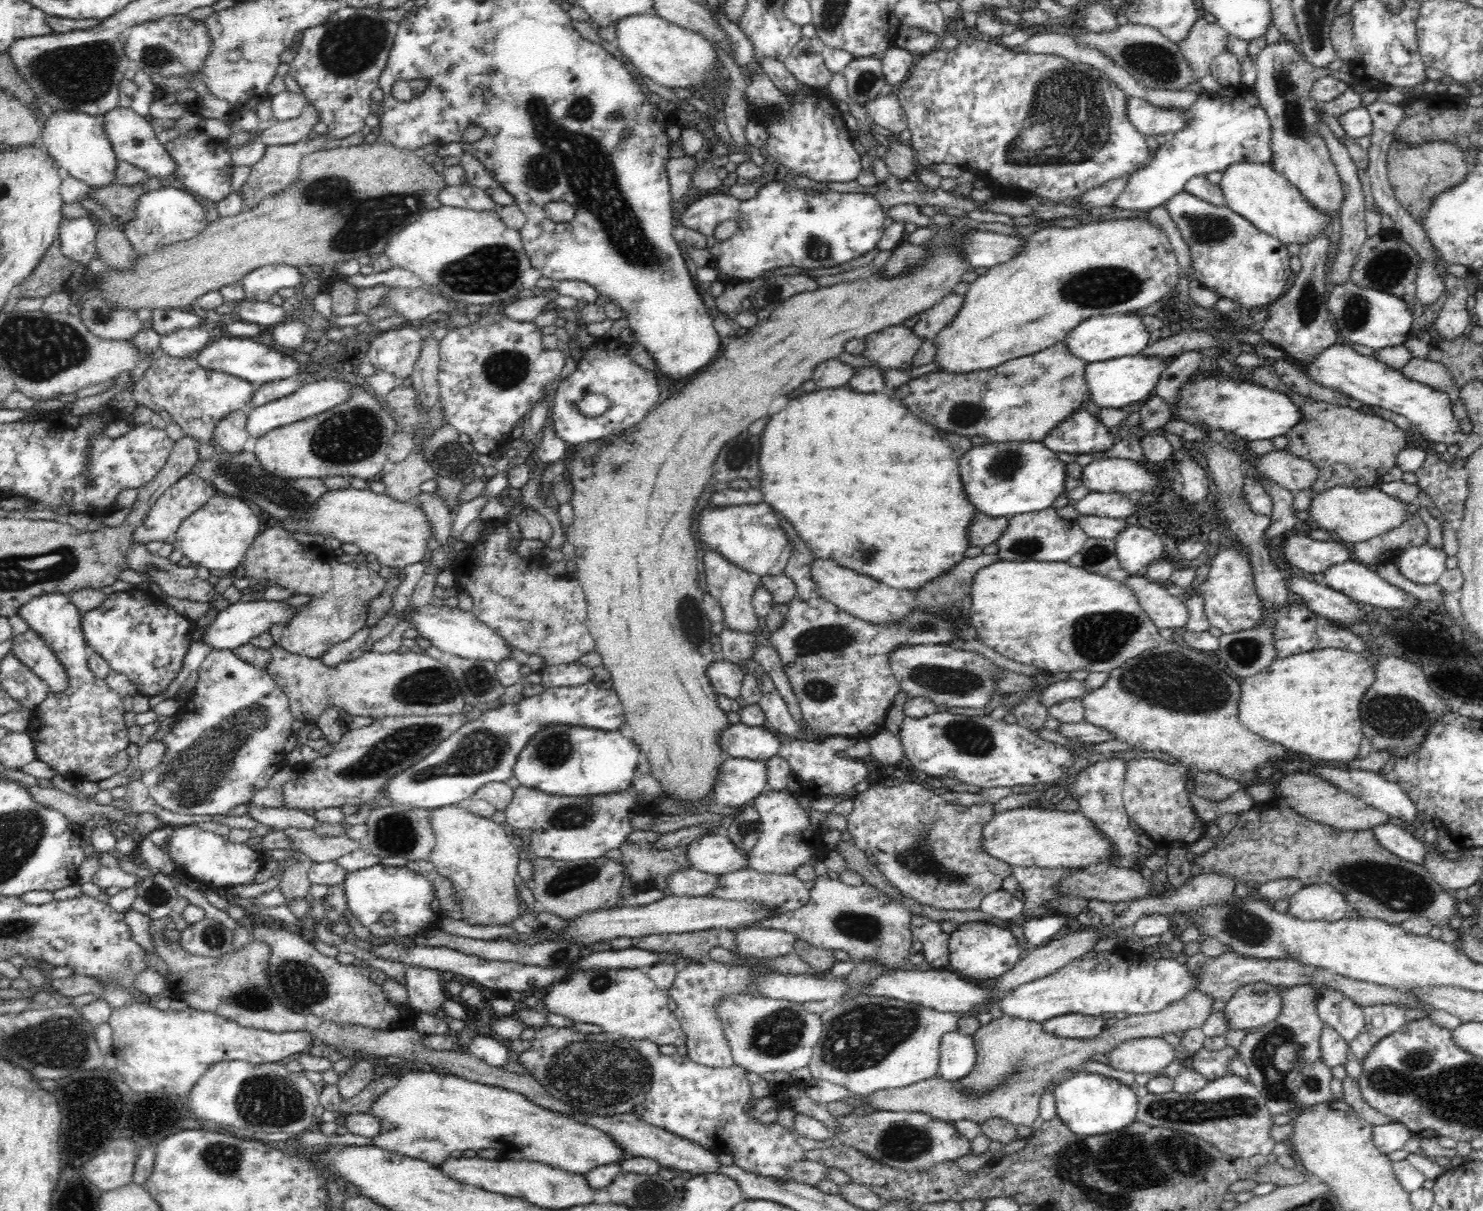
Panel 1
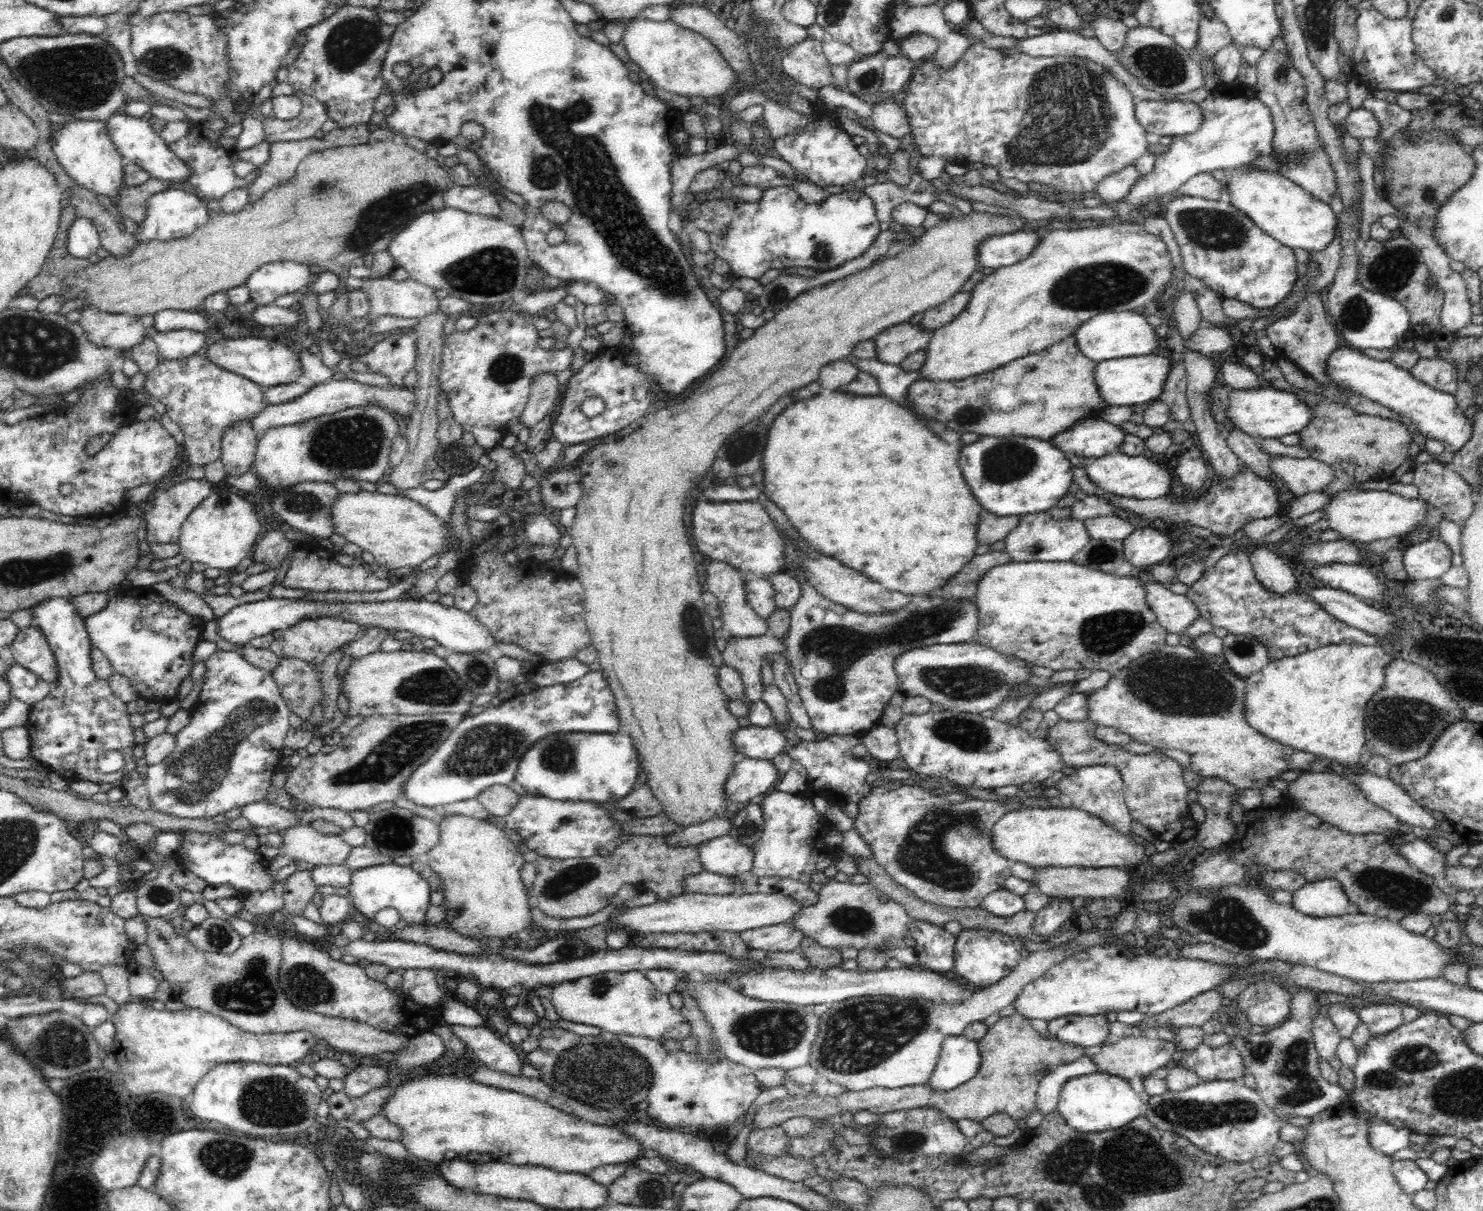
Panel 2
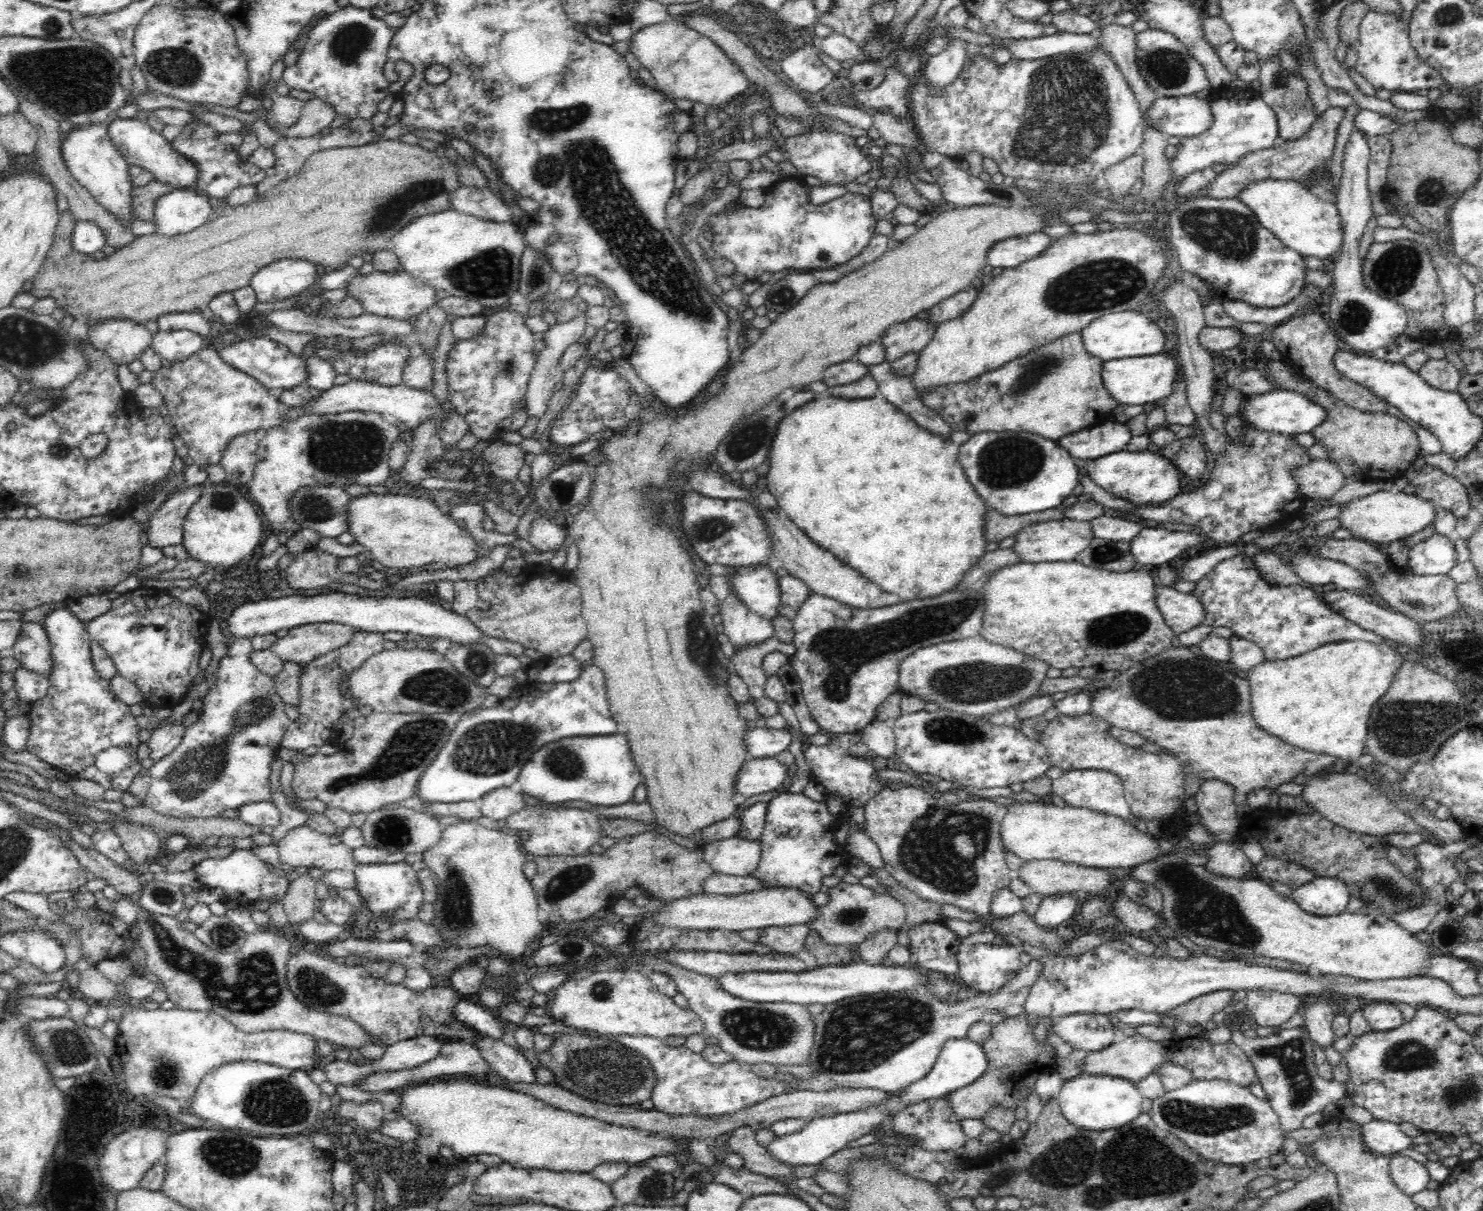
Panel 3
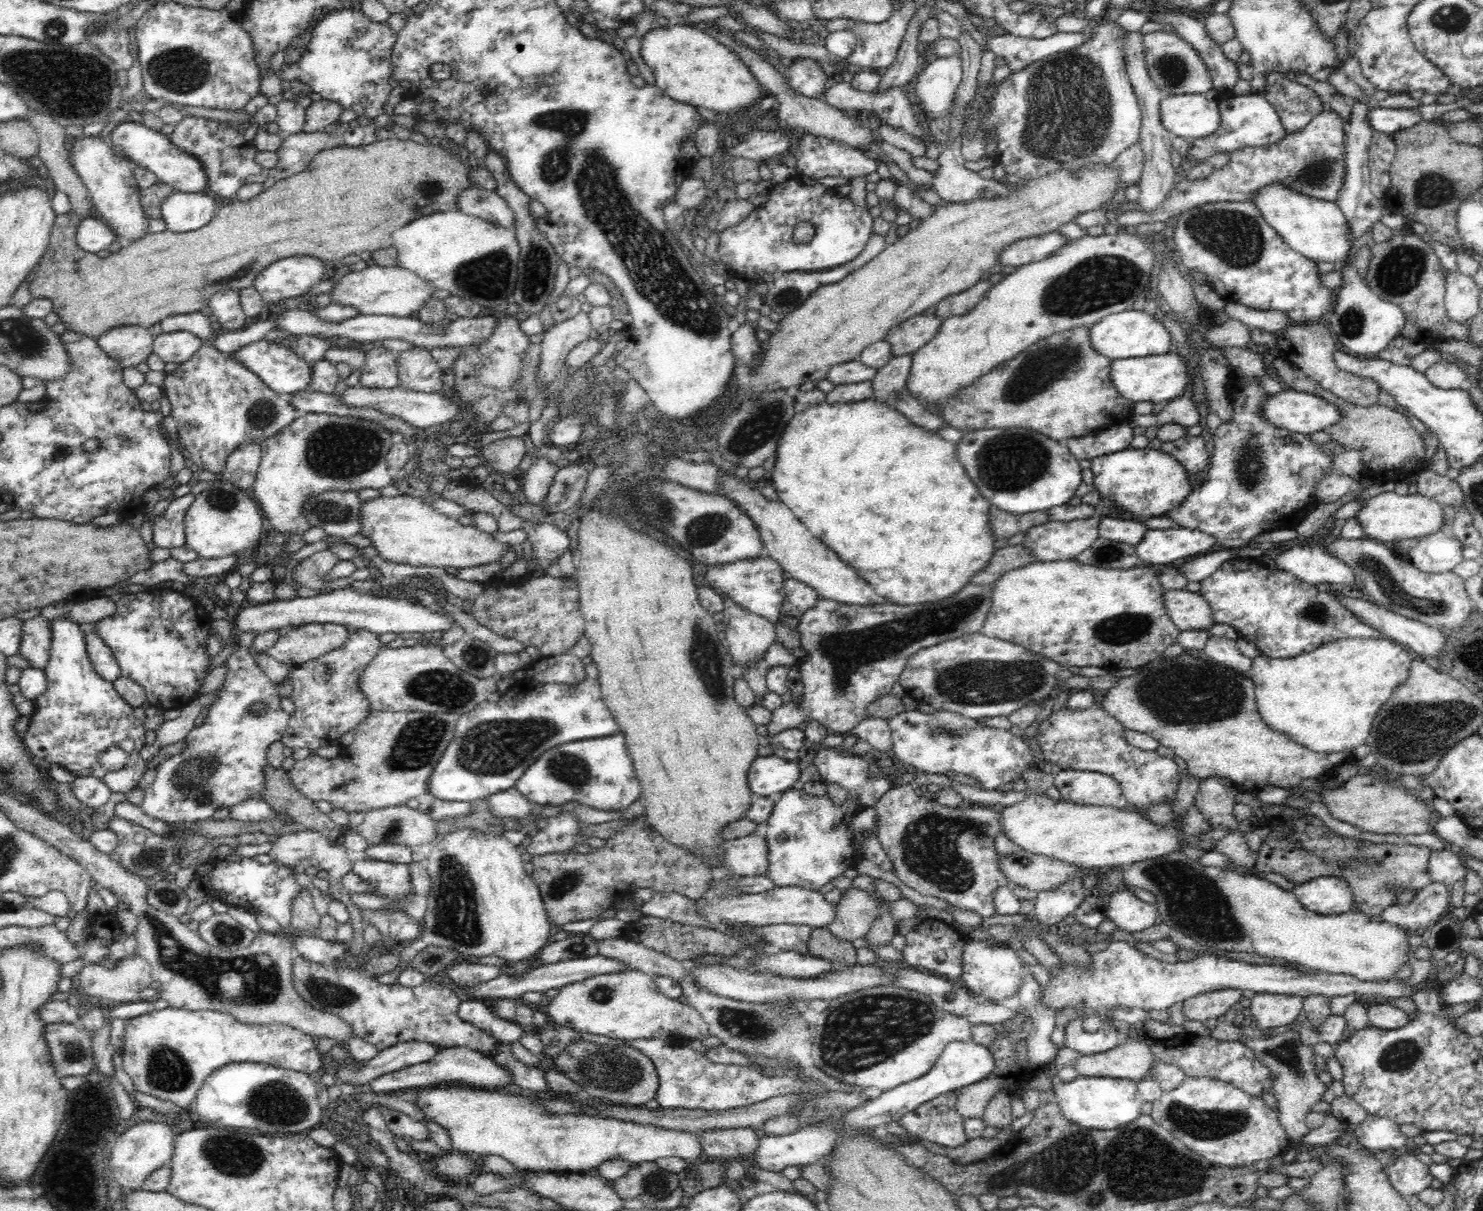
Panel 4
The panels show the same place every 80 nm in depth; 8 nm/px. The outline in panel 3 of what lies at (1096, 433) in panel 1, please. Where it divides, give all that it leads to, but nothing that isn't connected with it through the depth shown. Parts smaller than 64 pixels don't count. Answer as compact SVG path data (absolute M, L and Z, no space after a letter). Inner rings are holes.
M1110 420L1090 425L1088 429L1059 438L1057 442L1065 447L1074 459L1090 460L1122 452L1132 437L1126 423Z

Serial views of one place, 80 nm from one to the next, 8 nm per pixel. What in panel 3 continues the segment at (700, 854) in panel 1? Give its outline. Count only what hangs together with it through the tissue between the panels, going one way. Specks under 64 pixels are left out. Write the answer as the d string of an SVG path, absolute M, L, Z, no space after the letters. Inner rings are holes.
M736 836L709 842L705 848L704 861L713 868L714 873L750 875L762 862L760 839Z

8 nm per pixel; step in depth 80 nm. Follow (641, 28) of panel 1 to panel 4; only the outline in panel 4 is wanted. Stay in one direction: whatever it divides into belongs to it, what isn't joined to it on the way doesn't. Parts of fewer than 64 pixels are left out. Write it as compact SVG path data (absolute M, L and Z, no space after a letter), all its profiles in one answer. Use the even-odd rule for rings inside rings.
M664 24L650 29L641 43L640 54L655 76L655 85L674 101L716 112L742 112L752 108L760 96L760 84L749 66L702 28Z

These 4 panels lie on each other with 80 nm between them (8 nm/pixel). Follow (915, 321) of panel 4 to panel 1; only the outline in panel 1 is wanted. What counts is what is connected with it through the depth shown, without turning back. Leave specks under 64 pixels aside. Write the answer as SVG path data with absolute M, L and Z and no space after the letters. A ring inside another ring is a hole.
M903 325L889 326L864 337L866 346L859 354L881 368L910 370L912 360L926 338Z

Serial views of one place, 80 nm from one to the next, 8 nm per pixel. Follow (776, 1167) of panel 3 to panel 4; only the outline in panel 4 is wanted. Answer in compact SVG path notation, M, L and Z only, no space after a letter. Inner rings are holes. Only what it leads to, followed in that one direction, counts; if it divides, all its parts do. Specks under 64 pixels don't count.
M750 1128L707 1131L699 1135L707 1159L744 1159L756 1163L759 1138Z

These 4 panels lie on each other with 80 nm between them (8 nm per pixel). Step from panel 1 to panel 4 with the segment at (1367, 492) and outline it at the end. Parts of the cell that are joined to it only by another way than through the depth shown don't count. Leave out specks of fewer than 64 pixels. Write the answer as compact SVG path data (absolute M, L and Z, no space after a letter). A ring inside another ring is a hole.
M1395 491L1381 492L1369 498L1356 512L1354 518L1362 526L1363 538L1374 539L1378 542L1397 542L1404 538L1422 538L1441 530L1445 521L1445 513L1440 502L1426 498L1420 494L1397 494Z

